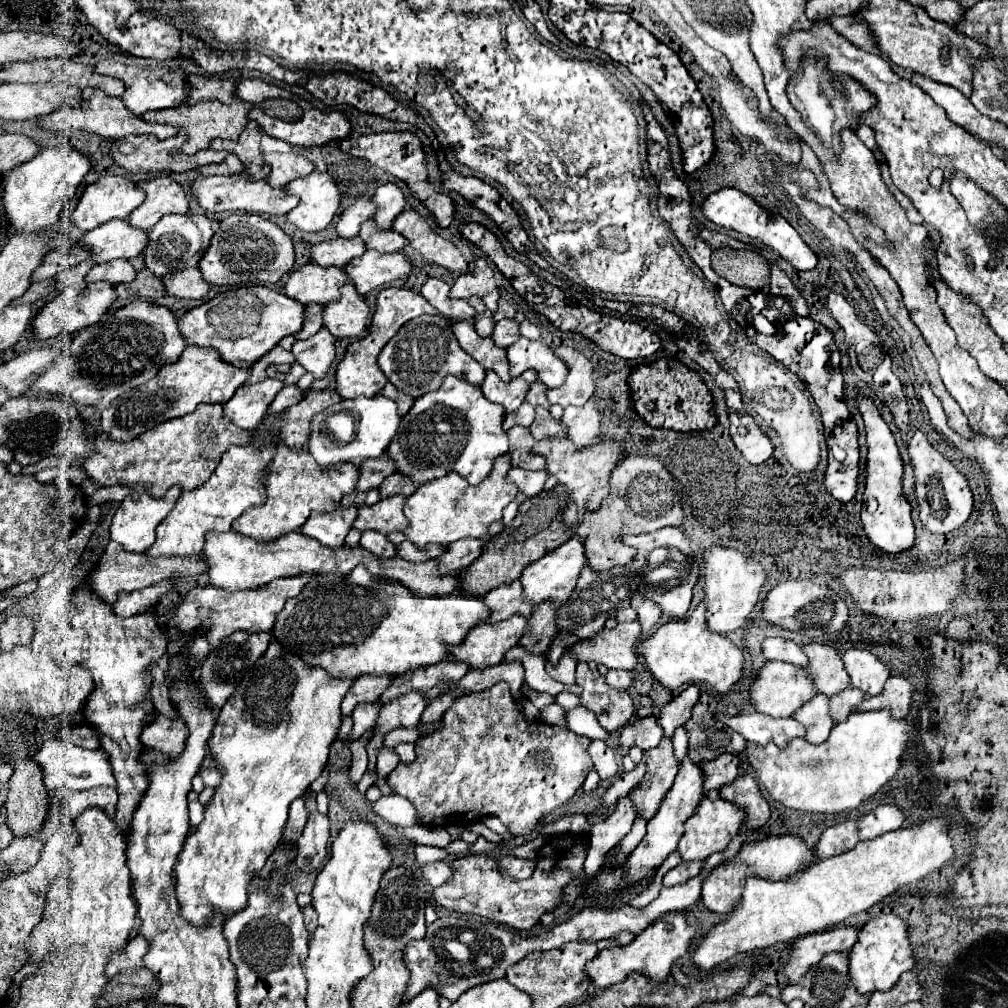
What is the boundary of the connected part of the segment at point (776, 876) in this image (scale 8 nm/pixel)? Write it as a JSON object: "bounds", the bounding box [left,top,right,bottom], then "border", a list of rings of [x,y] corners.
{"bounds":[701,834,813,914],"border":[[[783,834],[783,836],[769,836],[767,840],[749,842],[743,844],[739,854],[731,860],[721,862],[717,868],[711,870],[711,874],[703,880],[701,886],[701,902],[711,910],[719,914],[729,914],[731,908],[739,902],[745,880],[751,876],[765,878],[765,880],[787,880],[793,872],[801,870],[801,866],[809,866],[813,860],[813,850],[805,846],[805,842],[797,836]]]}

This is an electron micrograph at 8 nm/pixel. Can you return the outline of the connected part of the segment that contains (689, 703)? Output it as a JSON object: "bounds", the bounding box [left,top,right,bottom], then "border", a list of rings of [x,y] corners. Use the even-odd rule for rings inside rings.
{"bounds":[657,684,699,738],"border":[[[691,684],[677,698],[673,698],[659,710],[657,722],[663,726],[667,738],[671,738],[673,732],[689,720],[691,708],[697,704],[697,700],[699,700],[699,688]]]}

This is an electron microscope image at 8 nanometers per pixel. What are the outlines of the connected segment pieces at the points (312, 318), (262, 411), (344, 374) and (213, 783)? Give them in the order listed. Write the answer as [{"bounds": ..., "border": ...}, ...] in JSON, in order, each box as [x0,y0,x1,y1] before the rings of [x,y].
[{"bounds":[295,304,323,340],"border":[[[307,304],[305,306],[305,312],[307,312],[307,318],[303,320],[303,328],[295,334],[295,338],[297,340],[301,340],[301,338],[309,338],[311,334],[315,334],[323,324],[323,320],[321,320],[321,312],[323,312],[323,306],[319,306],[319,304]]]},{"bounds":[225,378,283,434],"border":[[[267,378],[253,386],[243,384],[237,388],[237,394],[225,404],[225,416],[239,428],[253,434],[267,416],[269,404],[281,388],[283,382],[277,378]]]},{"bounds":[335,288,435,398],"border":[[[407,288],[379,290],[375,314],[371,318],[367,334],[363,338],[351,342],[347,346],[347,352],[345,352],[343,360],[337,364],[335,390],[339,392],[341,398],[357,398],[357,396],[371,398],[371,396],[377,396],[383,390],[383,386],[387,384],[387,378],[377,366],[377,356],[379,356],[381,348],[399,332],[399,328],[405,322],[409,322],[409,320],[413,320],[413,318],[417,318],[421,314],[435,314],[435,308],[421,294],[415,294],[415,292],[407,290]]]},{"bounds":[199,769,221,788],"border":[[[205,769],[200,770],[199,772],[202,781],[204,783],[204,786],[217,788],[221,781],[221,775],[220,773],[215,769]]]}]

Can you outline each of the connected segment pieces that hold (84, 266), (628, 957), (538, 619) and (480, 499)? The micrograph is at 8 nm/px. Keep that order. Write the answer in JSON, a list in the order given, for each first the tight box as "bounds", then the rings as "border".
[{"bounds":[55,260,93,290],"border":[[[83,260],[83,262],[77,264],[75,268],[57,274],[57,276],[55,276],[57,290],[61,290],[61,288],[67,286],[67,284],[75,284],[75,286],[83,288],[83,286],[85,286],[85,280],[83,280],[83,278],[85,278],[85,274],[87,274],[91,268],[93,268],[93,262],[91,262],[91,260]]]},{"bounds":[587,910,697,988],"border":[[[683,910],[683,912],[663,914],[647,930],[643,930],[631,944],[601,950],[587,964],[587,976],[591,978],[591,982],[597,988],[613,986],[613,984],[625,980],[625,976],[629,976],[631,972],[647,974],[653,982],[665,982],[673,962],[687,952],[687,948],[689,948],[691,940],[695,938],[695,934],[697,934],[697,918],[693,916],[693,912]]]},{"bounds":[519,602,557,656],"border":[[[549,602],[541,604],[541,606],[535,606],[533,614],[529,618],[527,632],[521,636],[519,646],[523,646],[531,654],[543,656],[545,650],[549,648],[551,640],[557,636],[555,614],[557,614],[557,610]]]},{"bounds":[403,454,517,548],"border":[[[503,454],[495,458],[493,470],[477,486],[469,486],[467,480],[459,478],[455,472],[433,480],[429,484],[423,484],[411,494],[405,502],[405,516],[409,520],[407,528],[403,530],[405,538],[413,542],[417,548],[425,548],[427,544],[449,544],[461,538],[483,538],[487,534],[487,528],[491,522],[501,520],[503,508],[517,496],[515,484],[507,482],[505,476],[509,472],[509,456]]]}]

